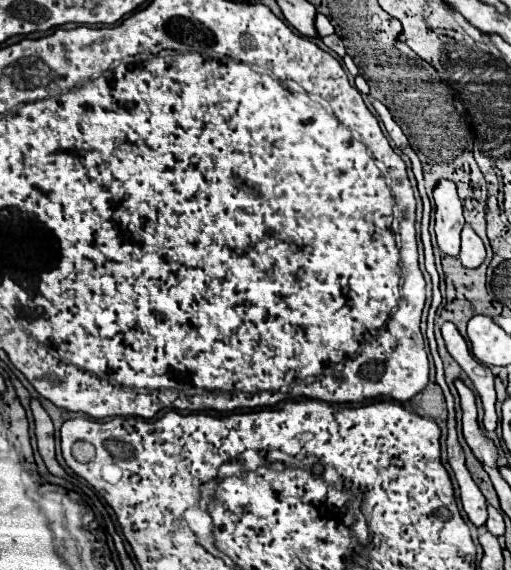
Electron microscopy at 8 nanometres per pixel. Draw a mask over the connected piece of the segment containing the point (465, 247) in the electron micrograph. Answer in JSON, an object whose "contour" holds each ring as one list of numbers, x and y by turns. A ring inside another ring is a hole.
{"contour":[[464,226,464,230,462,230,462,250,460,250,458,258,466,268,478,268,486,258,484,244,470,226]]}

